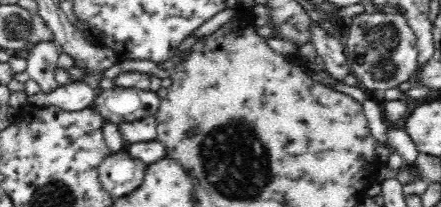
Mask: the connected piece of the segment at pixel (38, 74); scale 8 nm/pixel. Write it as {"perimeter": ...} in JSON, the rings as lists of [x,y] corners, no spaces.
{"perimeter":[[[41,41],[28,50],[24,69],[30,79],[39,83],[43,93],[53,93],[58,87],[54,69],[57,67],[60,52],[60,47],[55,41]]]}

